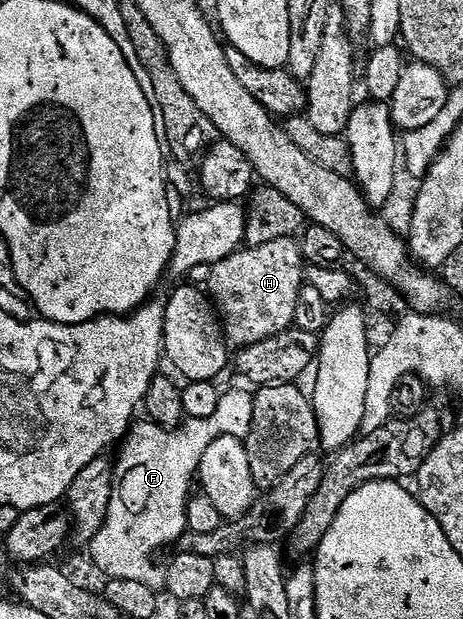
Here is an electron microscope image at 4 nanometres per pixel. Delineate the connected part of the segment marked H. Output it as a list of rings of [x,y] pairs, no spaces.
[[[286,237],[255,248],[246,246],[210,270],[208,295],[231,345],[245,346],[272,338],[291,327],[296,298],[304,283],[304,261],[297,239]]]

